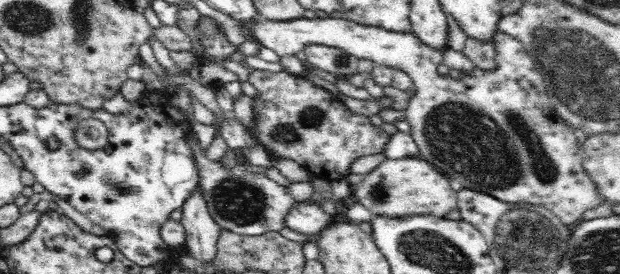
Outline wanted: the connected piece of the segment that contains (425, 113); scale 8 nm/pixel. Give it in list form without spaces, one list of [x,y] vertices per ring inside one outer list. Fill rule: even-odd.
[[[333,17],[291,21],[258,18],[251,23],[239,22],[239,25],[250,38],[272,49],[279,58],[300,56],[305,45],[317,43],[341,48],[359,59],[371,60],[376,65],[397,67],[405,71],[415,86],[415,96],[408,101],[405,109],[406,122],[412,126],[411,135],[419,146],[419,157],[432,163],[443,175],[457,181],[461,187],[472,188],[505,203],[543,205],[570,226],[581,221],[585,211],[597,206],[603,207],[600,189],[585,169],[585,151],[577,141],[576,132],[556,113],[542,75],[516,37],[497,33],[494,43],[497,69],[493,72],[476,69],[471,76],[465,74],[455,80],[437,72],[437,67],[444,61],[445,50],[423,42],[413,31],[394,32]]]

